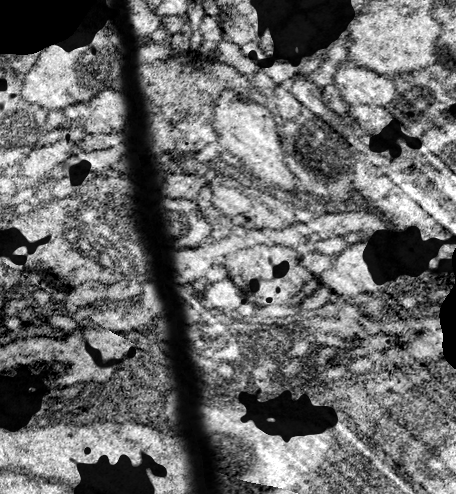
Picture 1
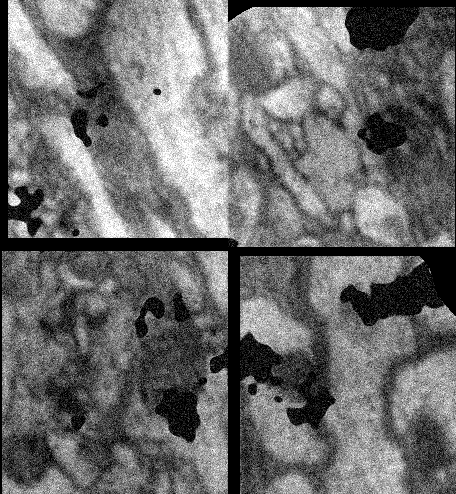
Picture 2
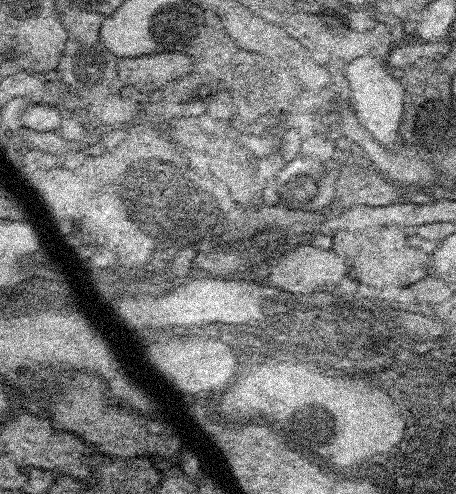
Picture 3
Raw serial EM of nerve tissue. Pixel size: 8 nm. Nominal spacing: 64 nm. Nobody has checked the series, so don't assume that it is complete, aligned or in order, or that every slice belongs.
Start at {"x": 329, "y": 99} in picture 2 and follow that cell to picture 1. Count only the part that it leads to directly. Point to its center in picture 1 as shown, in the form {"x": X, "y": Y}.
{"x": 317, "y": 300}

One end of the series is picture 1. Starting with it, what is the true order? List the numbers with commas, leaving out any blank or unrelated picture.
1, 3, 2

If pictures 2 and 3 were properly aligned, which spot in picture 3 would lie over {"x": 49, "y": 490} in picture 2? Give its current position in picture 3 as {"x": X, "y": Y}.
{"x": 135, "y": 29}

